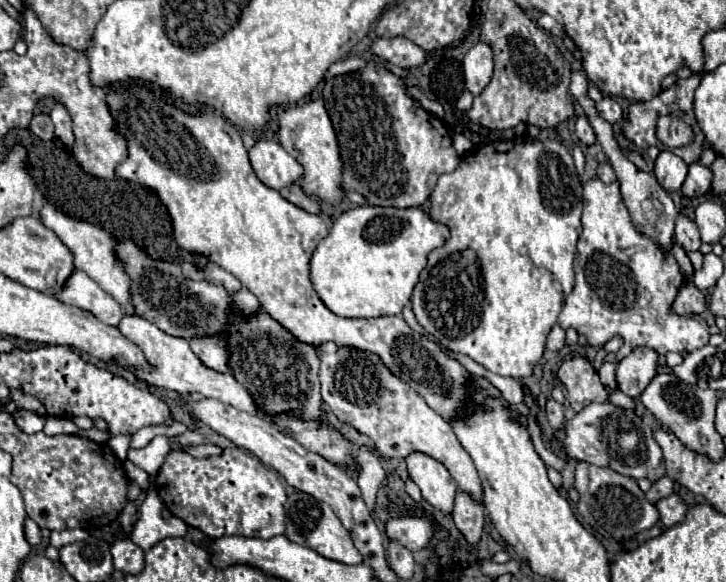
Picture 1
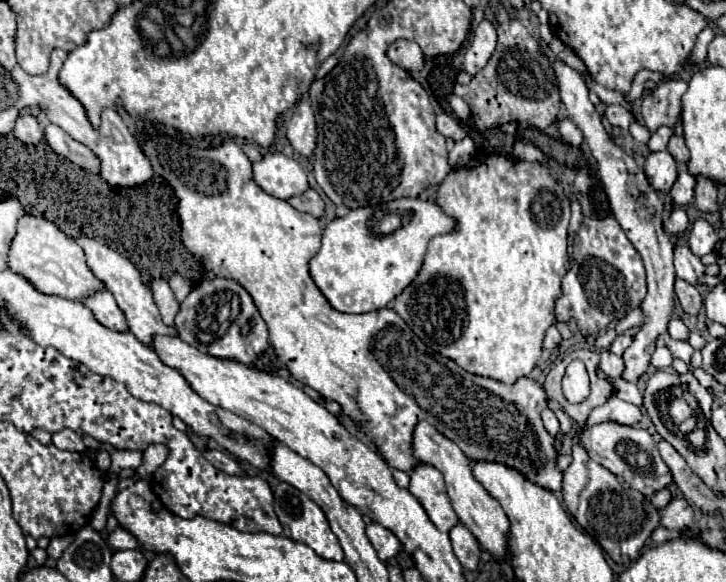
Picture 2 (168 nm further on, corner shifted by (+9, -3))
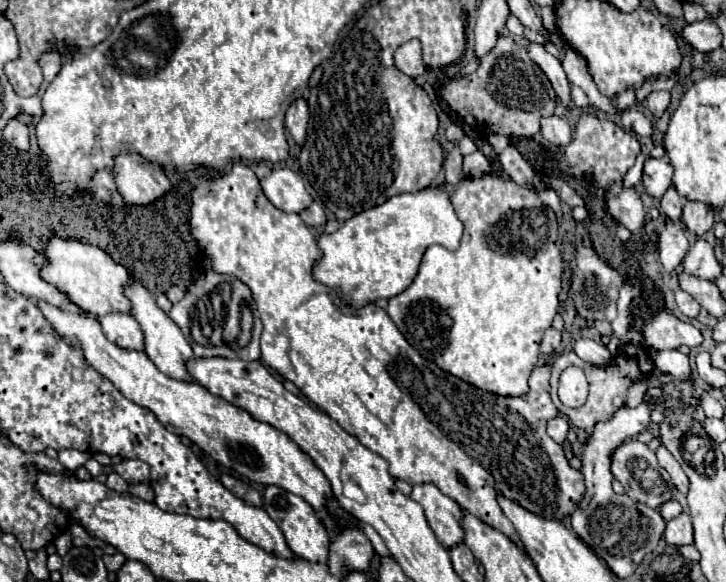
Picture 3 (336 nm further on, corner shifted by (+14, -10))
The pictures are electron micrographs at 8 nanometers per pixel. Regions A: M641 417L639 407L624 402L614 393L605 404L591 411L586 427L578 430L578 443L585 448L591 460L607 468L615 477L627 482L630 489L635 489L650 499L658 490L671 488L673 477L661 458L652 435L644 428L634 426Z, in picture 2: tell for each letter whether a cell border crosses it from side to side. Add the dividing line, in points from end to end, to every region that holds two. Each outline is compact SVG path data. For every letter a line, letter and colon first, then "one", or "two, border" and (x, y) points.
A: two, border (633, 425), (606, 419), (586, 427)

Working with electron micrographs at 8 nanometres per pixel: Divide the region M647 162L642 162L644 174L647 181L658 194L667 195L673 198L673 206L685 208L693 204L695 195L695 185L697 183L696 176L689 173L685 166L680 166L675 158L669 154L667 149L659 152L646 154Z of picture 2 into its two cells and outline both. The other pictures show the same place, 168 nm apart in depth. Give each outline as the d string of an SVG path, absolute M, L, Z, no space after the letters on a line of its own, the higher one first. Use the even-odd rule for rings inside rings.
M667 149L646 154L647 162L642 162L647 181L658 194L667 195L678 177L679 163Z
M679 166L677 180L667 194L668 198L673 198L673 202L675 202L671 204L682 208L693 204L696 183L696 176L689 173L685 166Z

